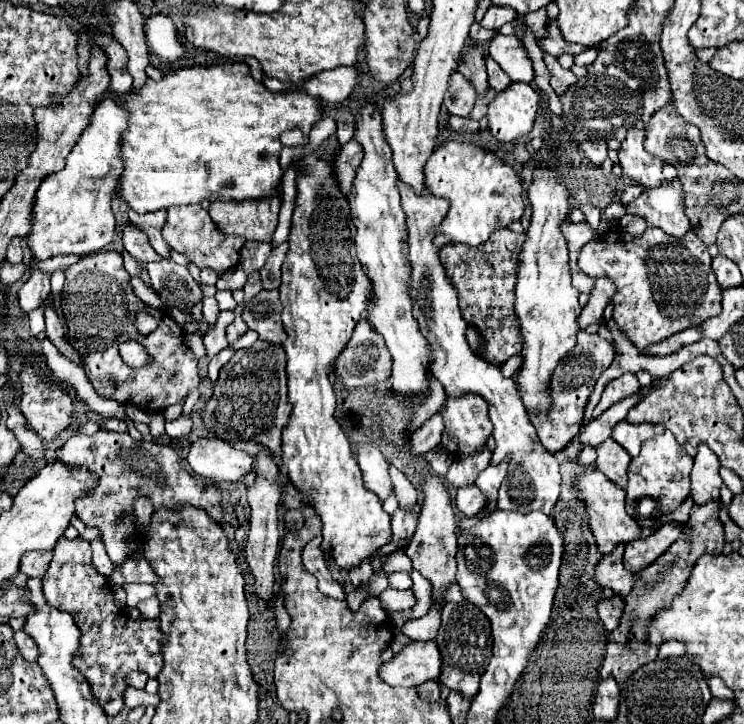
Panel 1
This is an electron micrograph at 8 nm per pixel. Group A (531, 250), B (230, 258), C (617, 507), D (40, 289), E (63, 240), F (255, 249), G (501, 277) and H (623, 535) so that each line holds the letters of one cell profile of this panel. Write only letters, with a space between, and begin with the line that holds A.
A
B
C H
D
E
F
G

